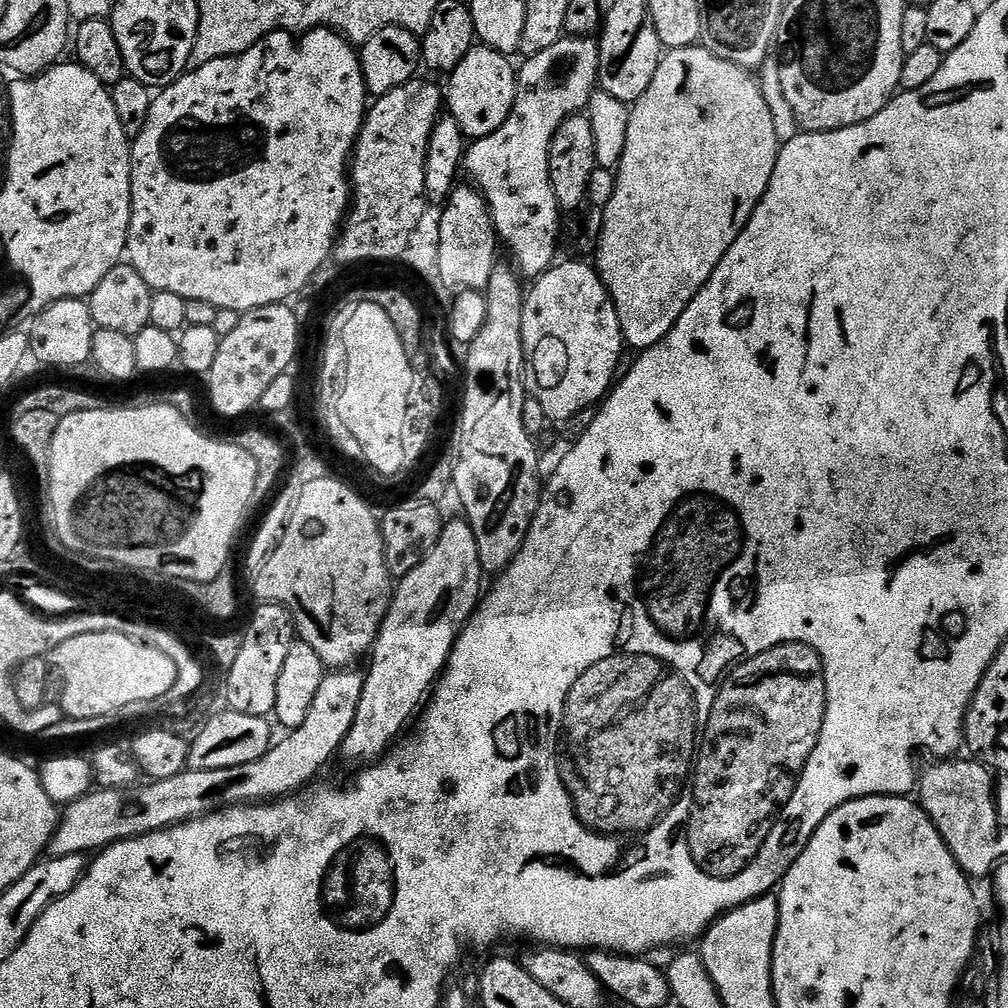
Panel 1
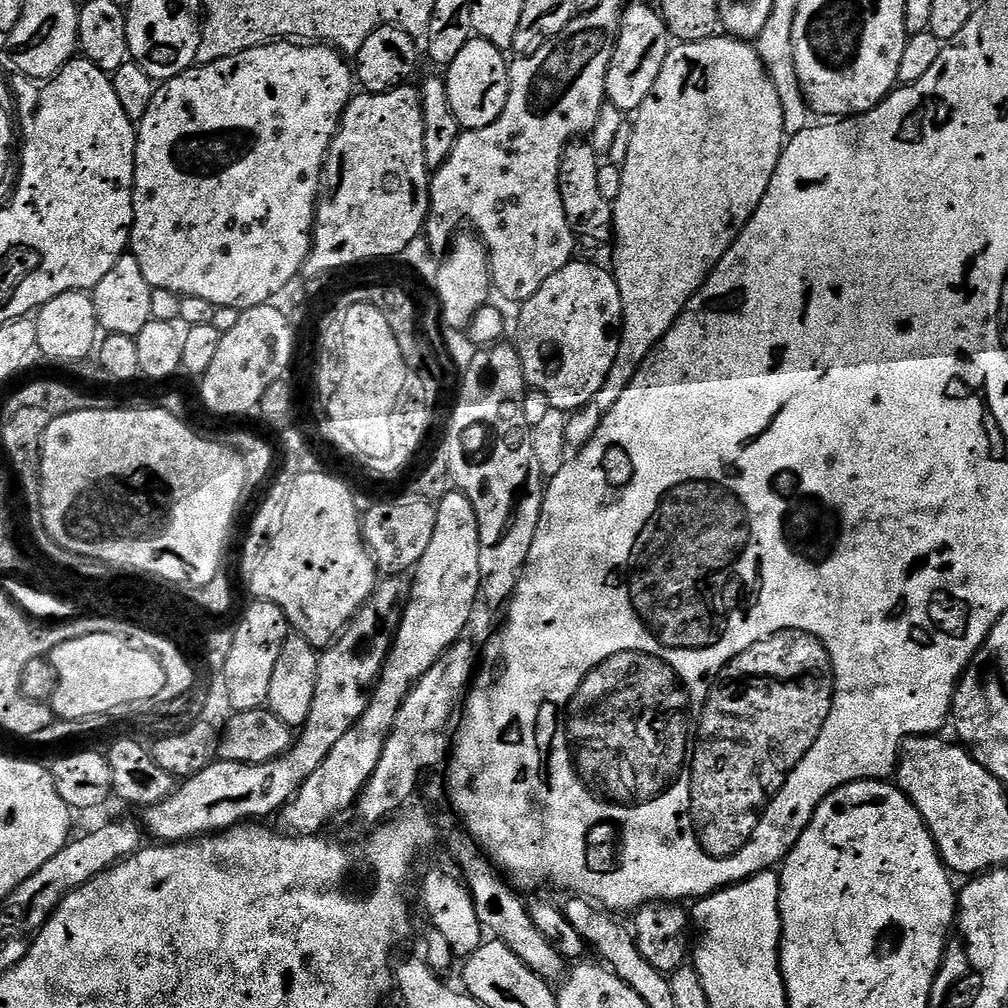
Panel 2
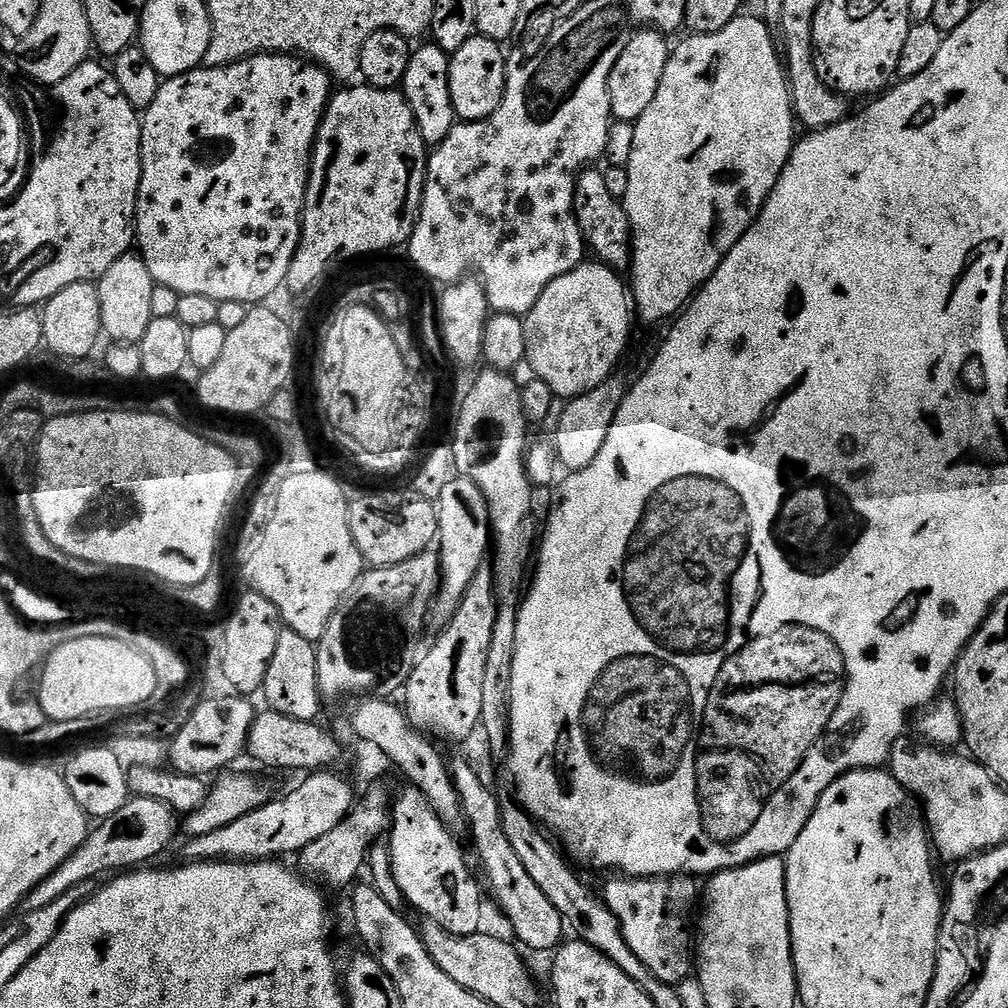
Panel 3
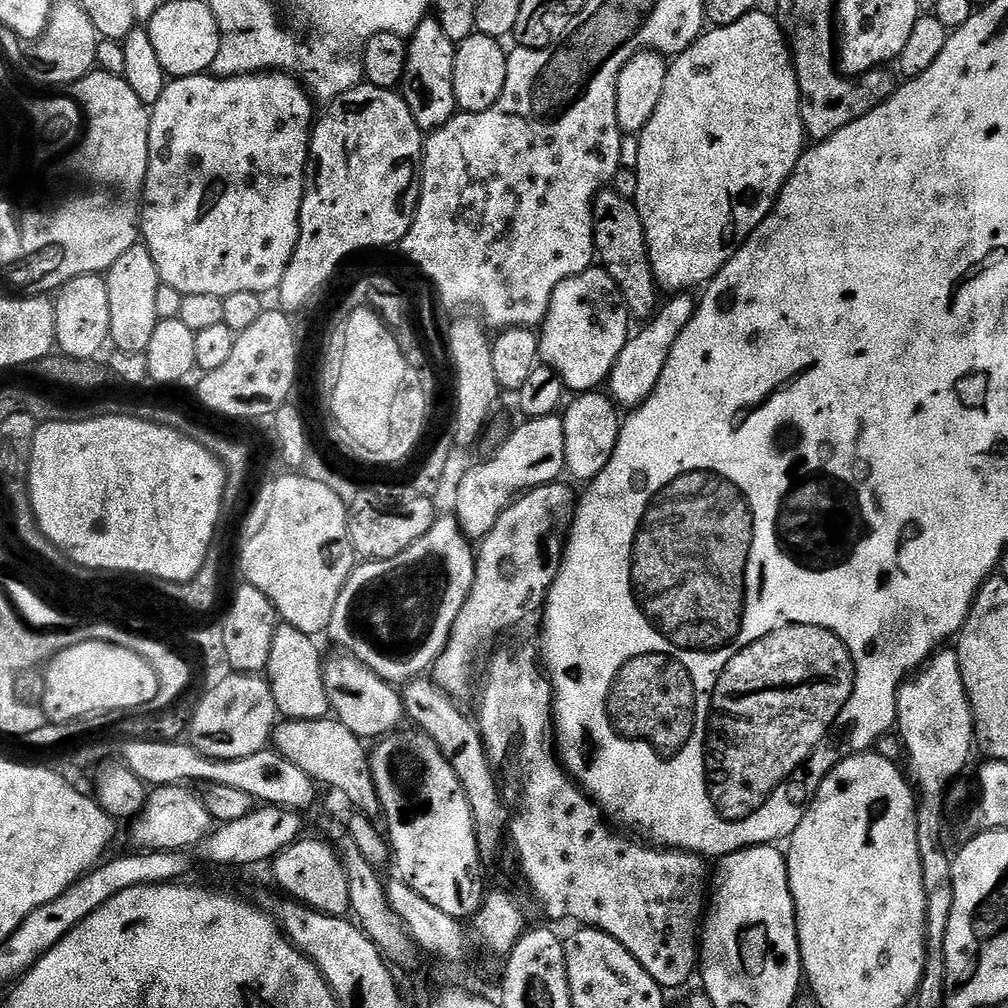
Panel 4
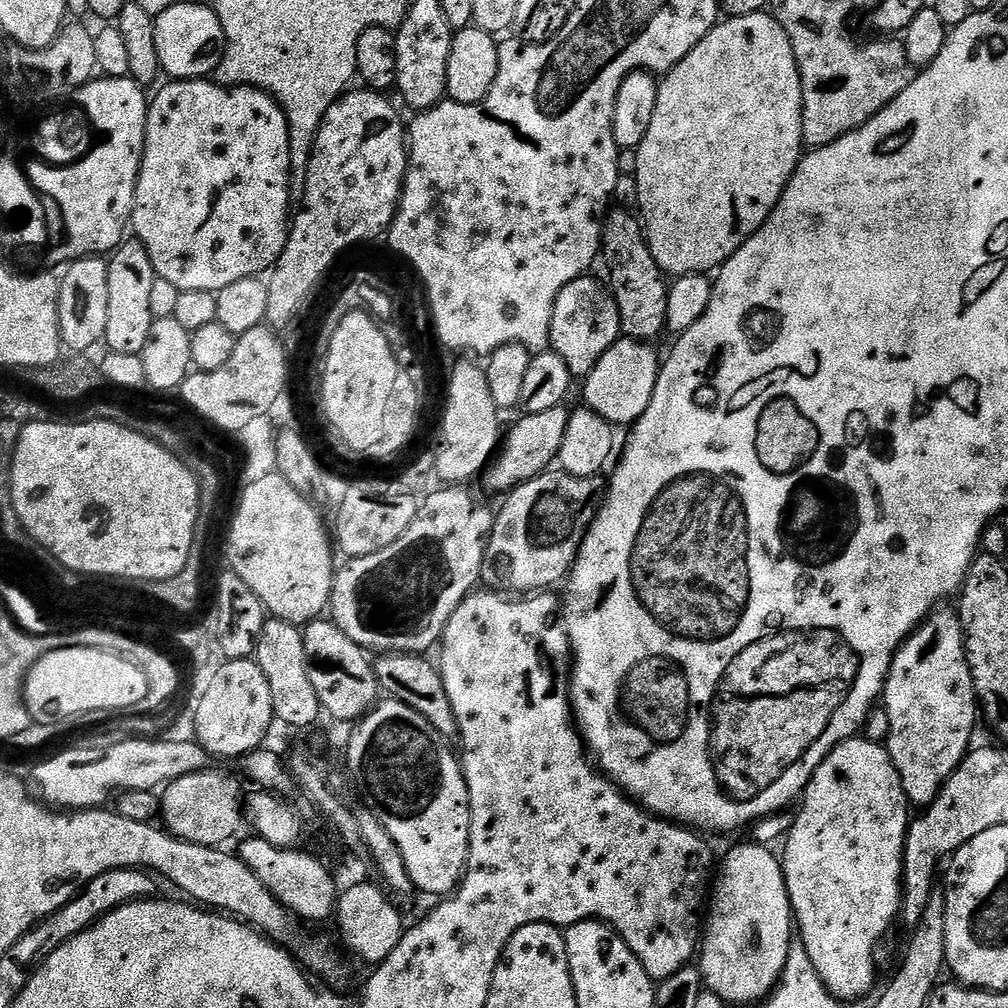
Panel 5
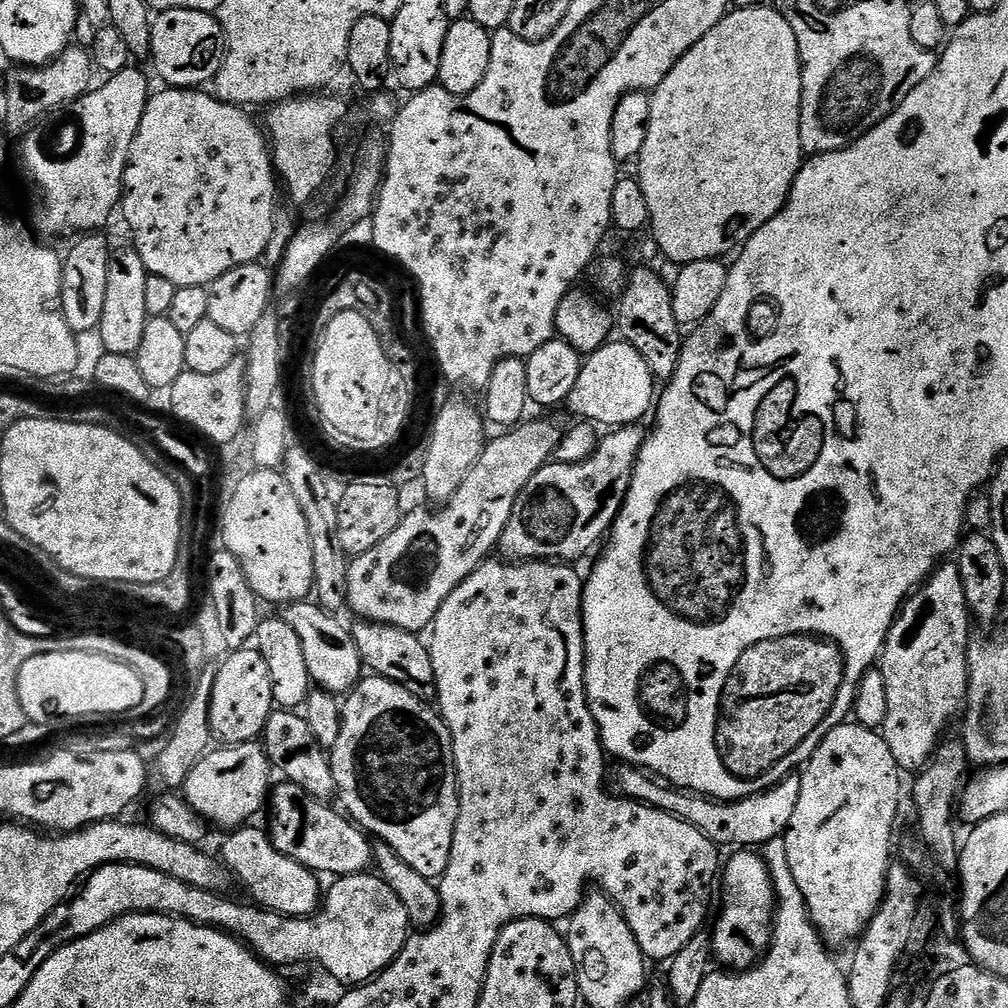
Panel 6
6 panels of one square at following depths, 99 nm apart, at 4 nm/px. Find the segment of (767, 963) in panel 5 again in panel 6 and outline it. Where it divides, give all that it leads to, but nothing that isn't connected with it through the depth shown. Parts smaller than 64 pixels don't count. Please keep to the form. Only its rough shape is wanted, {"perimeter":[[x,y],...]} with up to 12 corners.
{"perimeter":[[738,850],[722,868],[712,955],[747,970],[772,945],[768,863]]}

